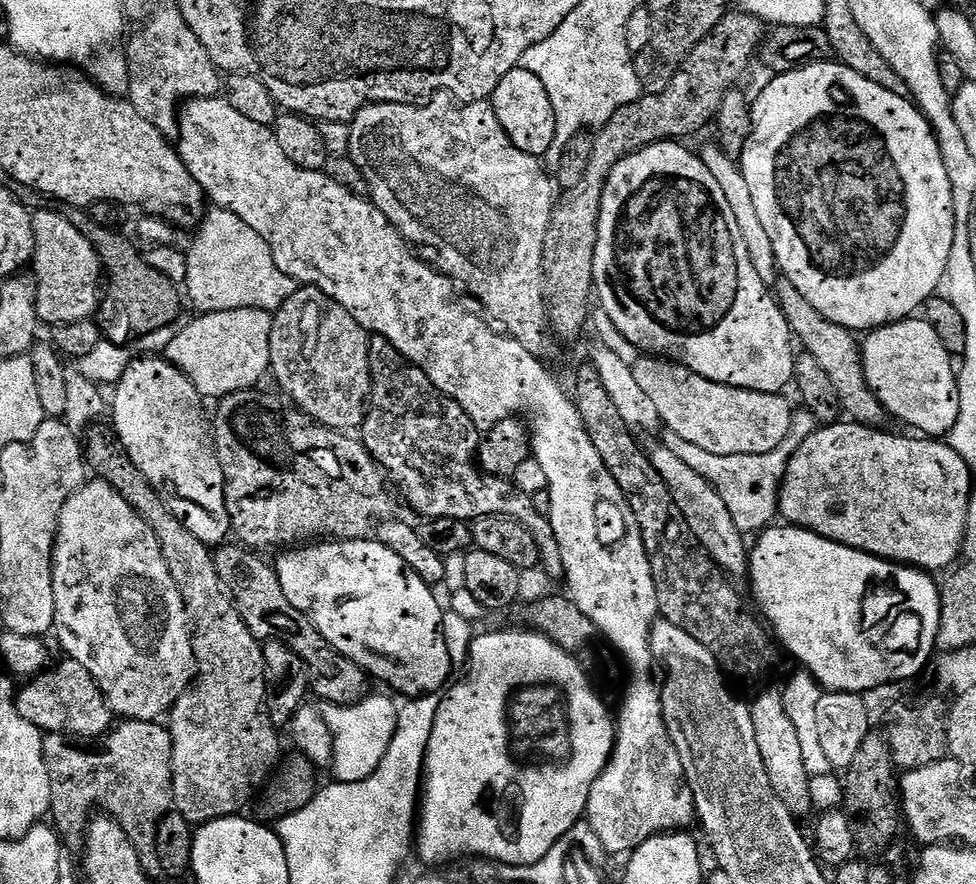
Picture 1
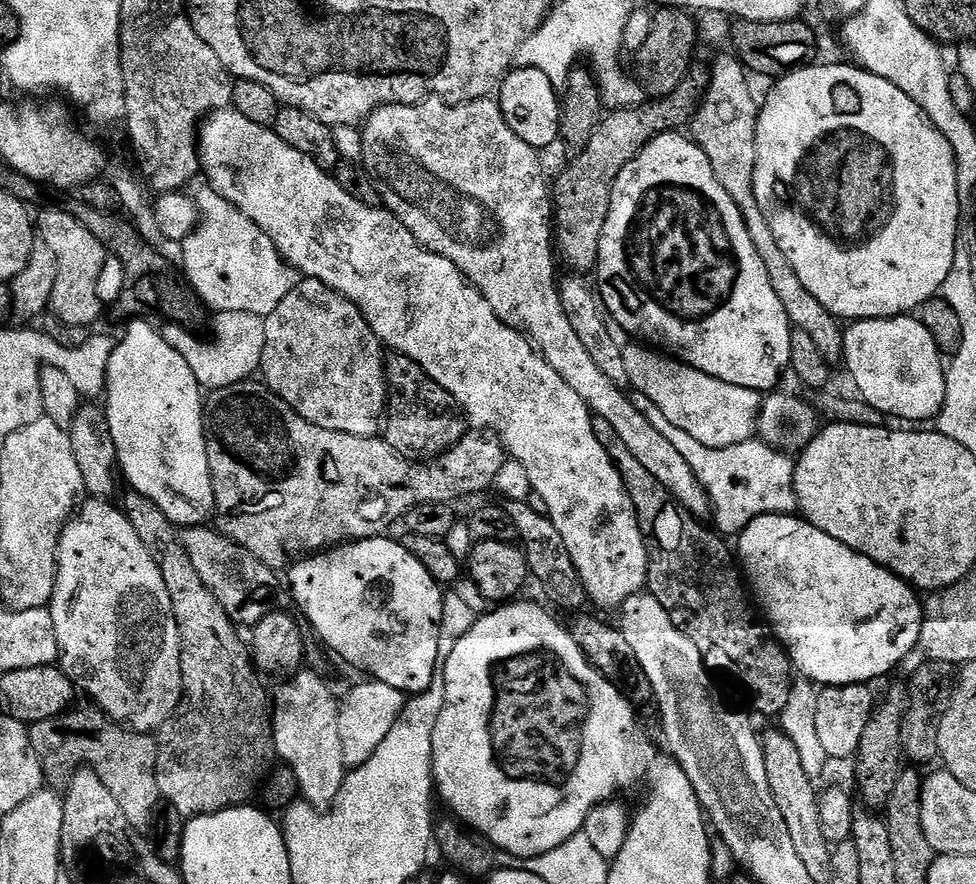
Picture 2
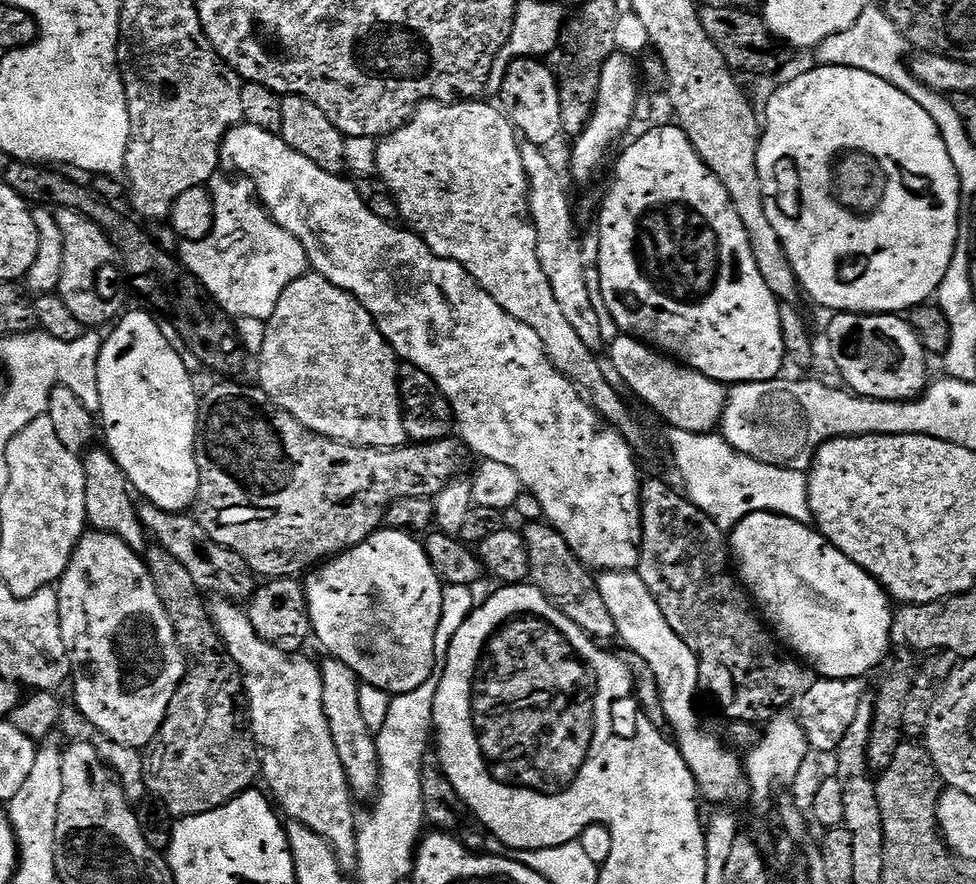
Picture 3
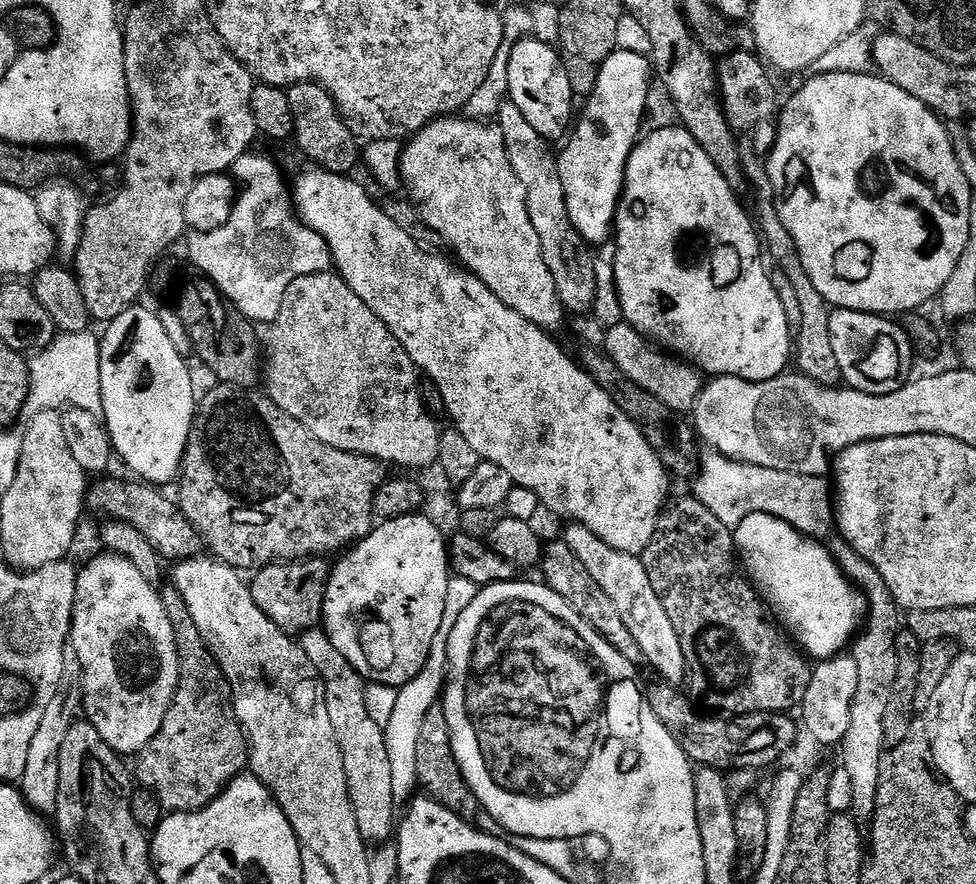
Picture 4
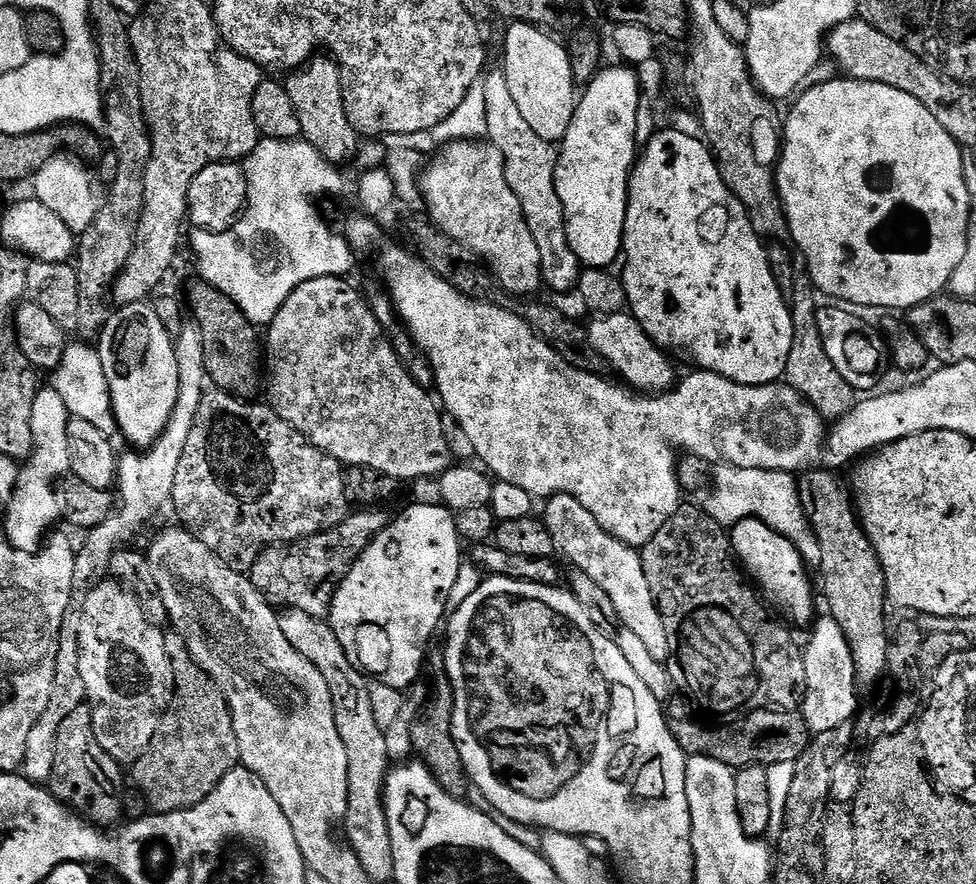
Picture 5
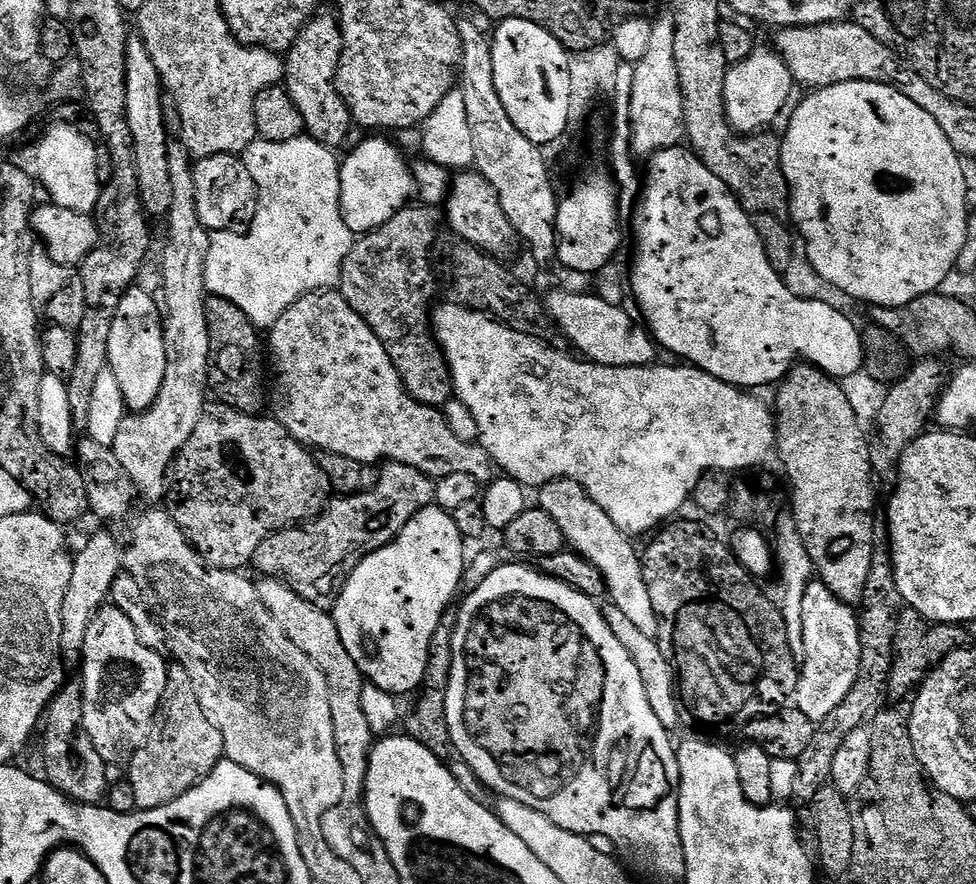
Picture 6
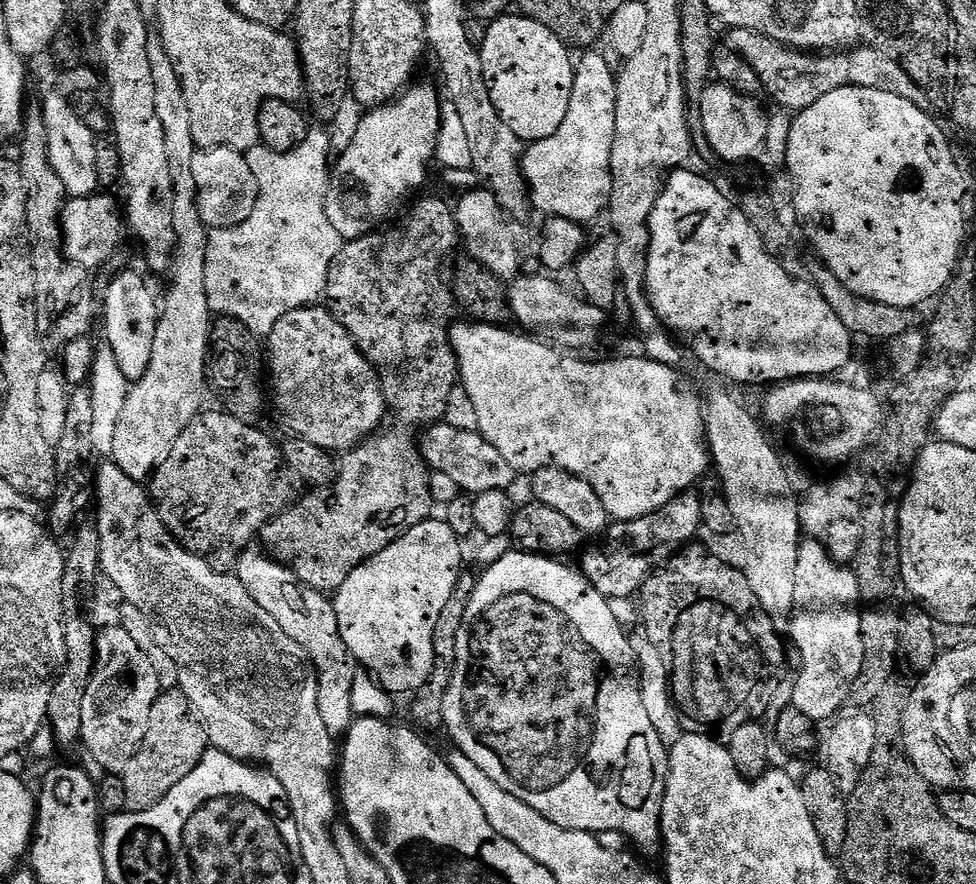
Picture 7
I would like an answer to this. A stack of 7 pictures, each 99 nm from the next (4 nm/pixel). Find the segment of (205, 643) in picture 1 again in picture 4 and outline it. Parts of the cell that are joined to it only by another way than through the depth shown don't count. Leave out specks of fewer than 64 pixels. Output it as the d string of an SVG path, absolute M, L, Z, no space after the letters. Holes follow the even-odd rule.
M172 586L163 589L162 599L172 629L176 631L176 642L181 655L180 687L176 690L176 697L172 699L172 705L158 734L135 757L136 776L140 779L139 787L151 792L165 813L199 812L211 800L217 800L228 783L249 767L248 743L233 713L225 705L224 709L220 704L208 704L208 699L215 694L216 687L222 684L222 677L210 659L208 649L204 647L204 639L198 634L198 626L194 626L186 604L180 600L179 594Z

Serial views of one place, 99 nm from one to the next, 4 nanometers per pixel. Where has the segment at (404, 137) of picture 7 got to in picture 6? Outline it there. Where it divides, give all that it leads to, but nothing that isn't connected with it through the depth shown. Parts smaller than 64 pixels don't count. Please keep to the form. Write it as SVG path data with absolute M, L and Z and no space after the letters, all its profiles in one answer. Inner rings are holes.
M372 134L369 140L364 140L348 157L343 157L340 165L340 209L342 210L342 218L346 222L346 226L350 226L353 234L363 234L372 232L378 226L382 226L386 222L390 222L390 218L394 218L394 214L398 214L403 208L409 207L410 201L413 199L416 183L412 177L410 160L400 153L400 148L396 144L391 144L387 140L387 135Z

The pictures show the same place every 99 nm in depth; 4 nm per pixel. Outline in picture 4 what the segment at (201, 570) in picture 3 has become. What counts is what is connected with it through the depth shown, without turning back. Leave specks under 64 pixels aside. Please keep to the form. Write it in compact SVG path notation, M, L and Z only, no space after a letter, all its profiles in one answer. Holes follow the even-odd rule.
M100 480L91 485L86 493L86 508L96 516L108 516L109 521L129 524L150 544L165 561L179 562L199 557L202 541L192 525L180 513L175 499L167 500L163 491L143 482L123 484L120 480Z

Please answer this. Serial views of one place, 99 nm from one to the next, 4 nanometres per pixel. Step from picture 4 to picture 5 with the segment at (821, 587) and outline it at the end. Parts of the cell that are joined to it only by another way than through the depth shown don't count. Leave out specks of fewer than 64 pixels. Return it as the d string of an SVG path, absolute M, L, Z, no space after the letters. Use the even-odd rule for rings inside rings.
M754 519L740 521L732 526L730 539L732 551L738 557L743 571L755 581L759 591L769 601L772 599L782 611L789 612L792 615L793 625L808 623L811 625L814 615L812 616L812 584L808 581L810 572L795 545L766 523Z

